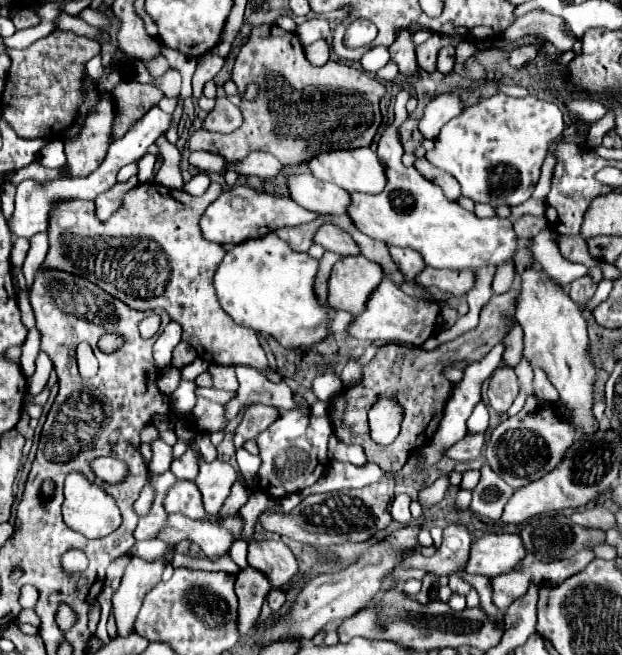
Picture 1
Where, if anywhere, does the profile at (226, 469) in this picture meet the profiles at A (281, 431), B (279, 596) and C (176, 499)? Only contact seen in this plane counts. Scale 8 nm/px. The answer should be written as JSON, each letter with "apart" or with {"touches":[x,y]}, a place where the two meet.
{"A":"apart","B":"apart","C":{"touches":[202,500]}}

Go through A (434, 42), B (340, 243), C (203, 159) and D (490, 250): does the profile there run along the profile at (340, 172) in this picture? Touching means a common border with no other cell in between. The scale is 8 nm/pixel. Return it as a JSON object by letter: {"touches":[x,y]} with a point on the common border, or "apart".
{"A":"apart","B":"apart","C":"apart","D":{"touches":[385,178]}}

